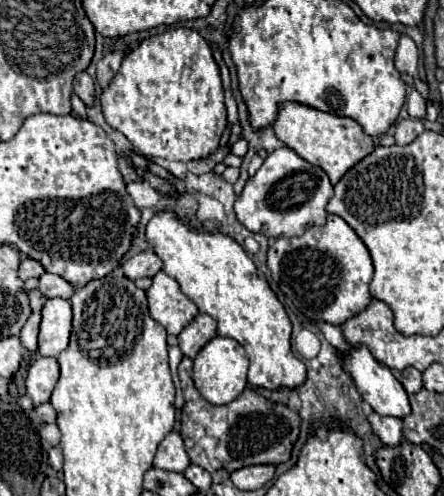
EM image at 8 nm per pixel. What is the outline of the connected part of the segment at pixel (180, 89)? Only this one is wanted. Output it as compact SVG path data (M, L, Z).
M176 27L160 35L152 35L140 43L136 51L130 51L116 77L100 95L100 105L106 123L122 131L132 143L134 151L144 157L160 157L166 161L188 163L192 159L210 157L218 147L228 127L224 89L220 79L220 69L212 57L210 45L196 29Z

